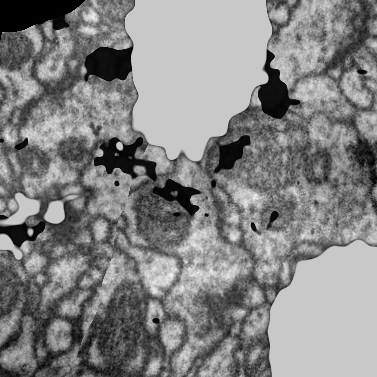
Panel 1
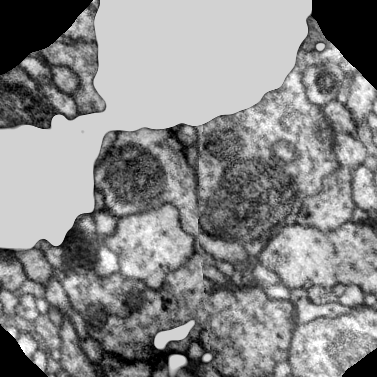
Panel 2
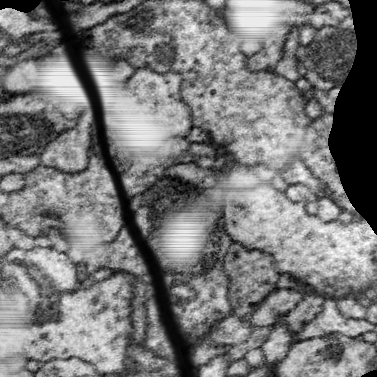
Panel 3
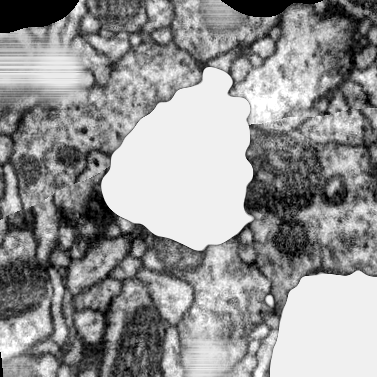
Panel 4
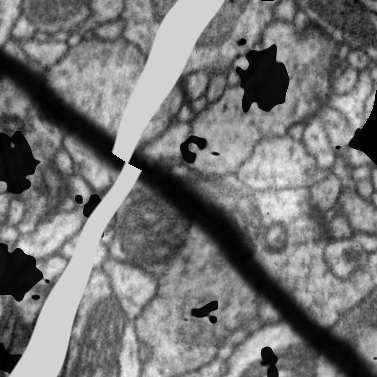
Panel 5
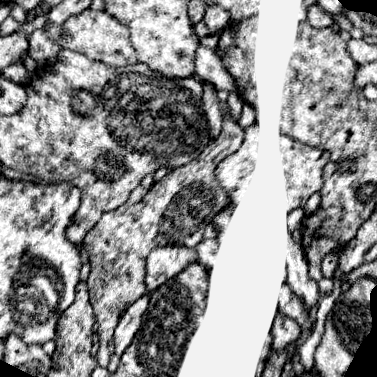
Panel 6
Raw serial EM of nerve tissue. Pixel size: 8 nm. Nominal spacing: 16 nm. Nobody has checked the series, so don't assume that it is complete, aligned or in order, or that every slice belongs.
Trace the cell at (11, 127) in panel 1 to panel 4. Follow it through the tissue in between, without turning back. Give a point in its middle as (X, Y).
(4, 144)

